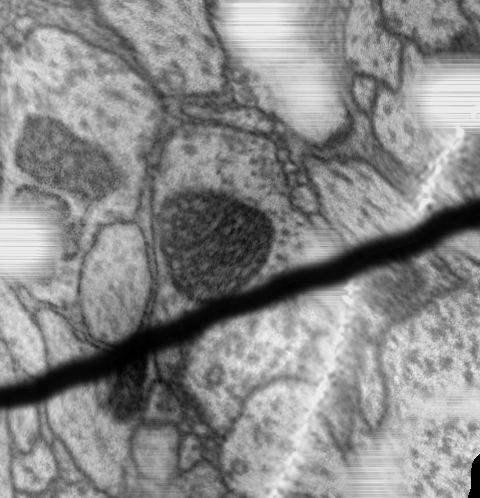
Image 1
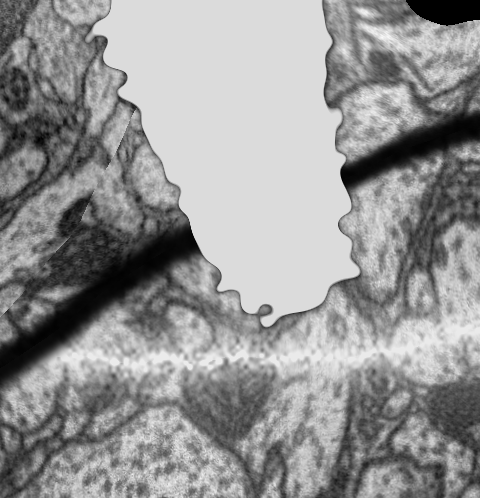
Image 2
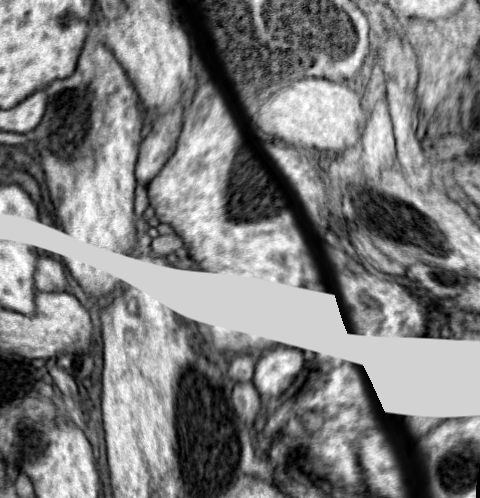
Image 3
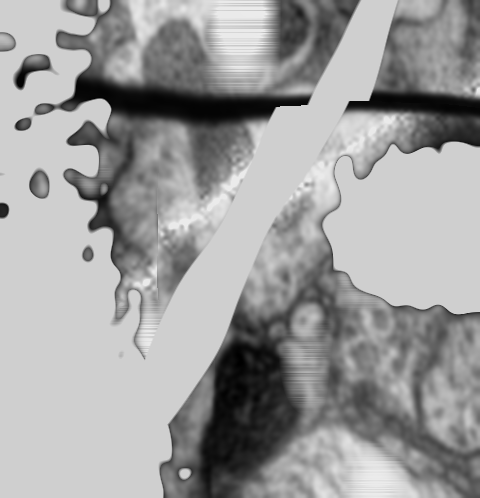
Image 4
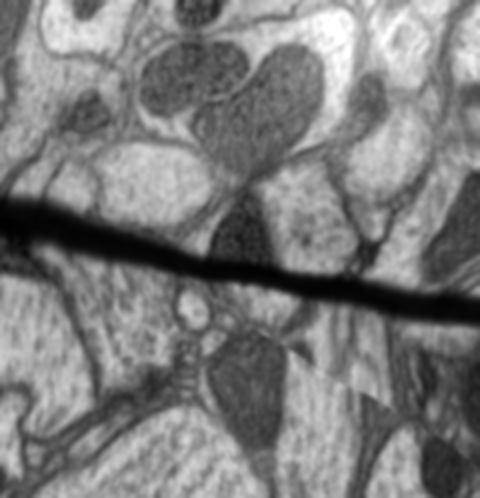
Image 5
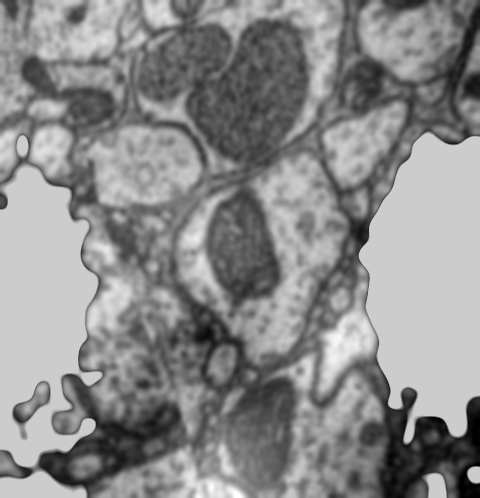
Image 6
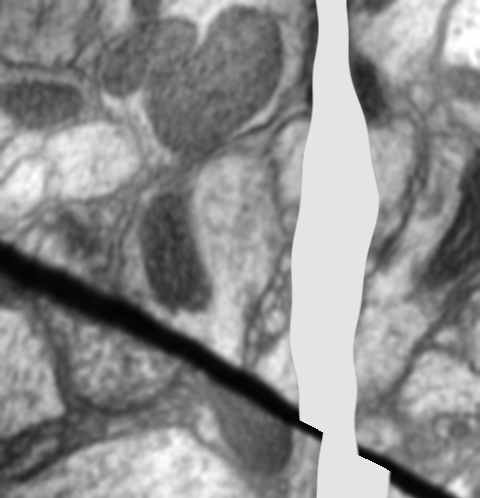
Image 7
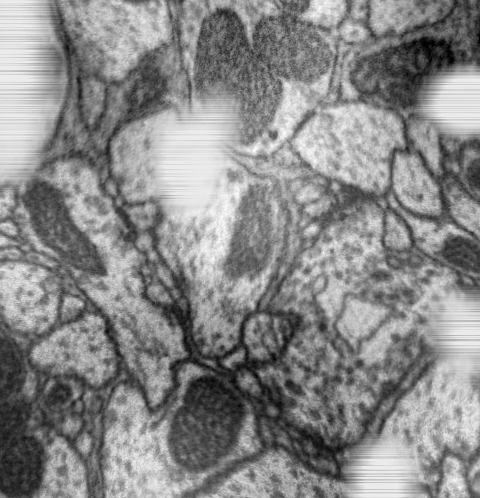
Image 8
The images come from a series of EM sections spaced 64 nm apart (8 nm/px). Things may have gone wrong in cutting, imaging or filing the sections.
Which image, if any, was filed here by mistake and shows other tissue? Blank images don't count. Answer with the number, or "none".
none

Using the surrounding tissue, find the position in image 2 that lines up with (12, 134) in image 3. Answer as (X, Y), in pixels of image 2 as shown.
(469, 164)

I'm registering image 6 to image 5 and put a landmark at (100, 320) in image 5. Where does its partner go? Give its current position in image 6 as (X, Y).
(90, 358)

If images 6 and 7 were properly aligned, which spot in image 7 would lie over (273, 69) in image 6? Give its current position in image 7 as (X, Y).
(246, 54)

